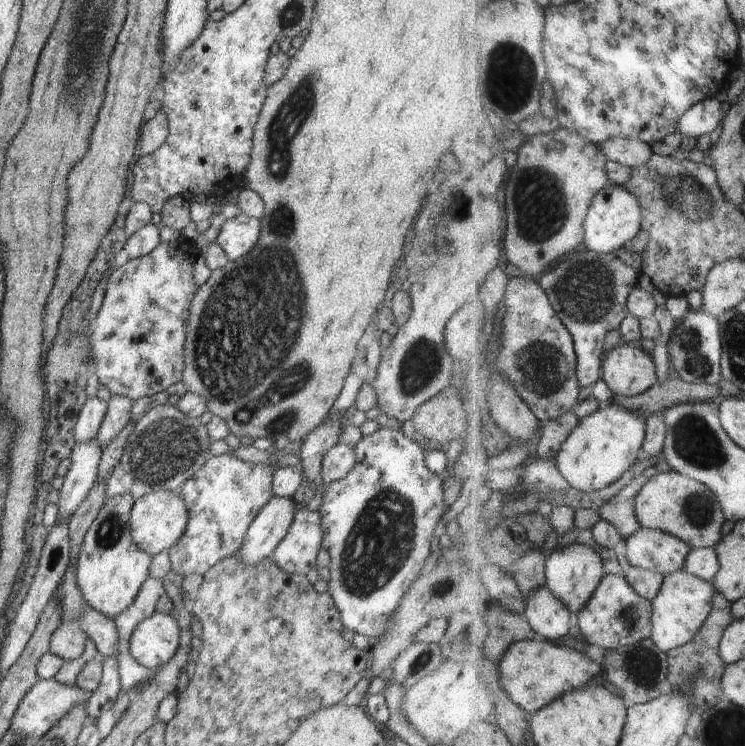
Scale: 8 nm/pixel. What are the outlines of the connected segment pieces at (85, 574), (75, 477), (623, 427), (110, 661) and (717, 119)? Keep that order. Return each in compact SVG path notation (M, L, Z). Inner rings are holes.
M132 494L115 496L105 502L86 531L78 553L78 586L89 605L107 618L113 619L130 607L149 576L152 557L132 542L130 534L130 511L134 503Z
M97 436L86 444L74 444L69 456L70 466L65 474L62 489L59 490L60 499L56 505L60 522L69 521L69 517L76 512L97 482L102 453Z
M612 402L581 420L580 426L570 435L557 456L562 474L571 486L584 492L596 492L618 482L626 472L643 458L647 436L647 420L644 416Z
M116 656L101 657L101 661L103 673L100 684L94 692L90 693L85 706L85 713L90 718L98 718L100 714L112 709L121 690L118 658Z
M717 98L704 100L688 111L679 124L679 131L690 138L699 140L701 136L712 134L725 122L727 104Z

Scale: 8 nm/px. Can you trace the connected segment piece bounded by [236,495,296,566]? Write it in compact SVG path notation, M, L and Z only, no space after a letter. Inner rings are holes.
M273 495L250 523L236 554L238 558L246 566L258 564L264 558L272 558L277 544L286 536L295 512L295 498Z

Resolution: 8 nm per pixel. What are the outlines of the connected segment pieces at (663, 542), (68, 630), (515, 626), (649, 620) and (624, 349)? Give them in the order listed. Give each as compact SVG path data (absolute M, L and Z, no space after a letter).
M644 526L626 541L623 549L632 566L665 575L684 569L693 550L680 537Z
M63 619L50 639L49 651L64 660L74 660L84 652L87 634L80 623Z
M489 599L483 609L486 622L490 624L490 634L486 639L486 658L500 667L502 656L516 642L536 639L540 636L526 617L510 614L500 601Z
M623 572L607 574L591 603L578 614L581 637L589 644L606 650L624 648L634 643L650 639L653 633L655 604L630 584Z
M620 344L606 353L603 380L613 393L643 395L658 384L658 368L651 353L637 344Z

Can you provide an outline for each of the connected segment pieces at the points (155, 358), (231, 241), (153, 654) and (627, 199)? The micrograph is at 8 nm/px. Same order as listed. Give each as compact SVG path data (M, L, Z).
M190 240L161 241L146 256L129 259L110 273L100 311L92 320L89 356L96 364L99 384L106 386L111 396L128 396L132 400L151 397L182 380L188 311L198 292L198 285L194 282L194 263L200 253Z
M240 214L226 219L221 225L216 244L222 247L228 261L244 258L260 238L259 219Z
M154 612L138 624L130 638L130 654L138 664L157 670L176 654L180 629L177 620Z
M610 183L602 192L596 195L591 211L587 216L587 235L584 246L608 254L630 243L644 229L644 206L634 192L630 192L625 185Z

